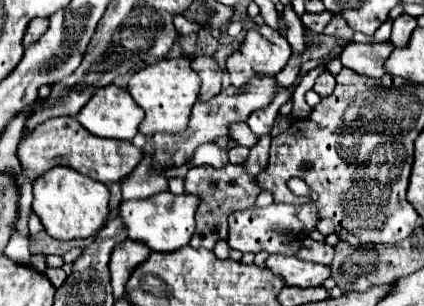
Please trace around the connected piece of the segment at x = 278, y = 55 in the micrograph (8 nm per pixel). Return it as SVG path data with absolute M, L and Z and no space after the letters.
M267 25L247 31L241 47L229 55L227 71L235 87L243 87L251 75L277 75L291 57L287 39Z

